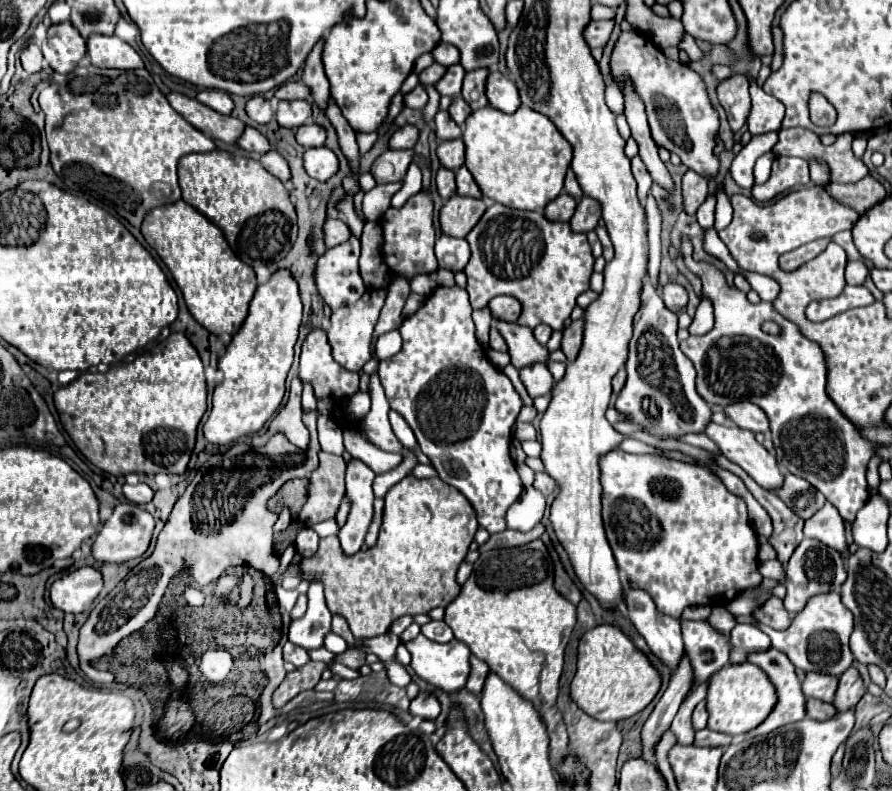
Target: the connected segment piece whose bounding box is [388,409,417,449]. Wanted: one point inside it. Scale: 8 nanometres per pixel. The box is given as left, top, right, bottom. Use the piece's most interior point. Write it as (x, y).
(403, 432)

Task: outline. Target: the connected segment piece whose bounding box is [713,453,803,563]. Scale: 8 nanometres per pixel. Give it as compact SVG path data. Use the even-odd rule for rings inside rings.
M721 453L713 455L713 461L721 469L727 469L733 475L737 475L739 479L743 479L743 483L753 493L753 497L767 509L767 513L773 519L773 533L769 537L769 543L773 545L773 549L777 553L777 561L787 563L791 553L803 539L803 519L797 517L773 491L761 489L761 485L757 485L739 465L733 465L727 457L721 457Z

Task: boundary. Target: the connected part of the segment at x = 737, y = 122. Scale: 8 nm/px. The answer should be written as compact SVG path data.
M733 75L731 79L719 83L719 101L727 111L729 123L733 125L731 129L739 131L749 115L751 109L751 99L749 99L749 81L745 75Z

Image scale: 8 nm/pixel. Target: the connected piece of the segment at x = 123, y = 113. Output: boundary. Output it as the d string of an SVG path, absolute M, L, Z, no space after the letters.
M93 65L77 67L73 69L73 73L63 77L63 81L45 87L39 95L39 105L47 117L45 131L51 149L51 165L57 177L63 181L65 189L73 195L89 197L93 205L105 209L115 217L125 219L133 227L141 225L145 213L151 207L161 205L161 201L157 201L151 193L155 181L167 183L171 187L169 201L181 199L181 189L177 183L177 161L183 155L213 151L215 149L213 139L235 143L245 129L245 125L239 119L231 115L221 115L211 107L201 105L197 99L189 99L181 93L169 93L165 99L165 95L155 85L153 77L147 73L147 69L123 71L123 69L97 69Z

